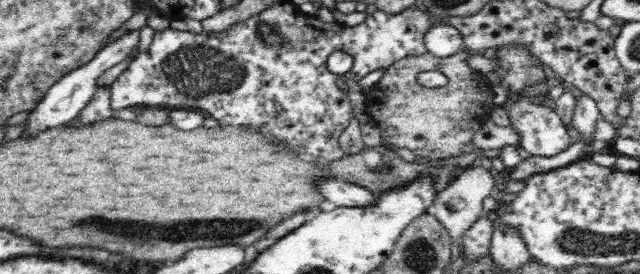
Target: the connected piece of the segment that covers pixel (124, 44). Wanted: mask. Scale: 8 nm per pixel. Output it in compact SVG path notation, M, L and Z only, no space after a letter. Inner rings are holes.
M132 31L124 35L119 41L103 47L90 62L71 70L62 76L62 78L59 78L58 82L55 82L47 90L41 102L38 104L37 109L28 118L28 130L30 132L40 132L40 130L46 130L46 128L52 128L52 126L58 126L58 124L70 122L70 120L77 118L78 114L84 110L86 104L92 100L94 93L97 91L100 76L106 70L110 70L116 64L121 63L129 53L129 50L138 44L139 32Z

